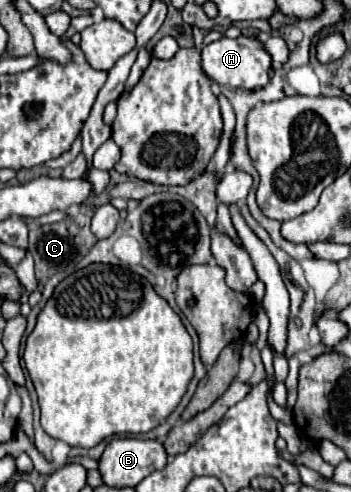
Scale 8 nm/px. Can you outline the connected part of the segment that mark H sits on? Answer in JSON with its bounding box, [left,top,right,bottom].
[202,36,272,90]

